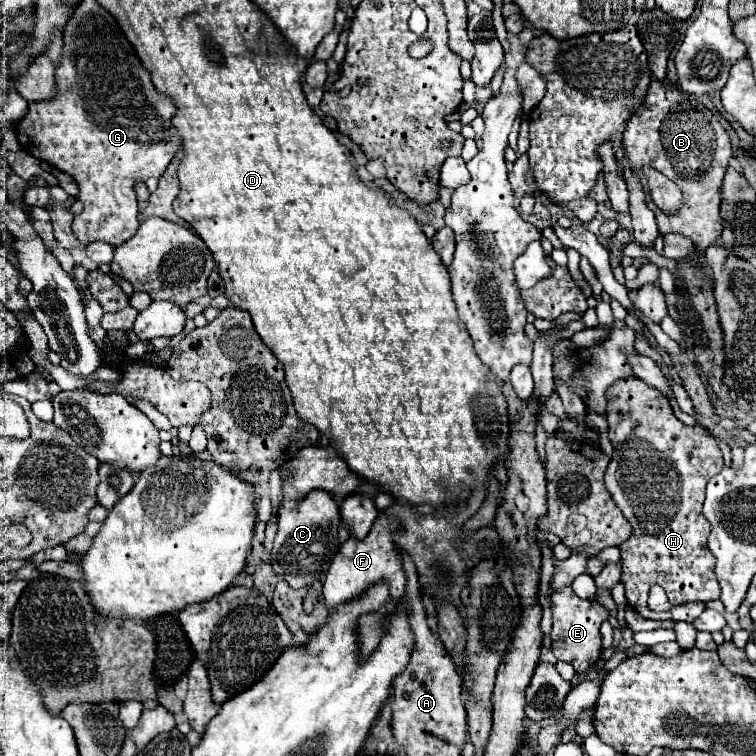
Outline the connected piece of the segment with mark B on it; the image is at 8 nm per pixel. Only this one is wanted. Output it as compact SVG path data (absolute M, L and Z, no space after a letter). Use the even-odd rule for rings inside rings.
M652 80L642 106L630 118L628 130L624 130L622 142L624 142L626 154L632 162L636 162L640 166L656 168L658 172L668 176L684 194L684 200L682 200L678 214L664 214L652 202L648 202L648 206L656 214L660 234L670 234L670 232L684 234L694 242L694 246L700 252L704 252L708 246L712 246L712 242L718 242L718 238L722 234L722 220L718 214L718 210L720 210L720 186L722 186L722 178L724 178L728 160L732 158L730 138L728 138L726 130L722 128L722 124L718 122L718 118L702 102L698 102L696 96L688 96L688 94L680 92L676 84Z

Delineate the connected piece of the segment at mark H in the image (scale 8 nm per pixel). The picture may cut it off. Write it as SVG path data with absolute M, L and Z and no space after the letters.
M624 378L616 380L606 394L606 420L608 420L608 438L614 446L612 460L608 464L604 482L606 488L616 502L616 506L624 512L628 522L632 524L632 536L622 542L620 548L620 564L628 604L648 620L670 620L670 612L652 612L646 604L650 586L660 584L670 604L686 604L696 600L718 600L720 586L714 574L716 558L708 550L708 534L710 522L702 514L704 490L712 476L716 476L724 468L722 452L714 440L714 436L702 426L686 426L682 424L668 402L668 398L642 382L640 378Z

